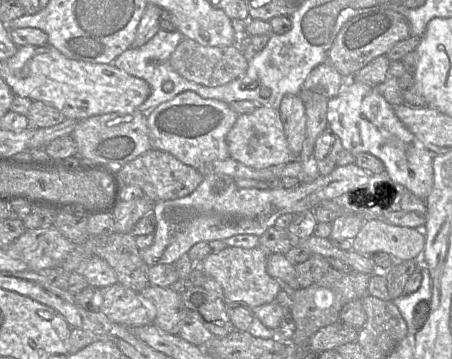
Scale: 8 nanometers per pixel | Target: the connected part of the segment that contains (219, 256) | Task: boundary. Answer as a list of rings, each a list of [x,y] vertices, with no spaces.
[[[226,246],[219,252],[210,252],[200,263],[203,274],[213,277],[222,287],[224,300],[245,303],[252,309],[276,301],[282,284],[266,271],[271,253],[257,246],[252,249]]]

